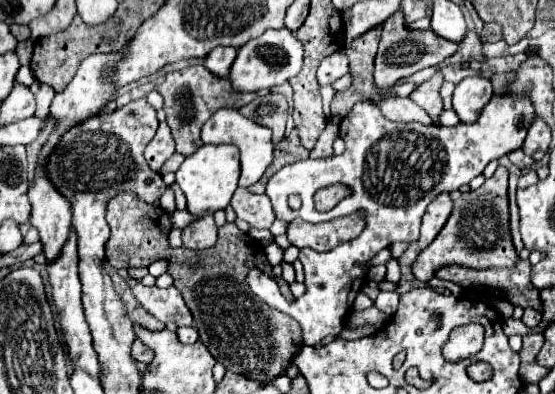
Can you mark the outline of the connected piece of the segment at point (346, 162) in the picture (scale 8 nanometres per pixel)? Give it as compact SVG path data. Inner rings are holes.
M502 94L492 96L474 124L438 128L424 126L420 122L392 122L384 118L376 104L368 100L356 102L348 118L340 124L340 136L346 142L346 152L328 160L308 158L280 168L270 178L266 196L272 202L276 218L284 222L292 222L296 216L306 222L326 222L336 216L360 212L366 220L362 234L324 254L302 248L300 262L304 266L306 292L294 302L288 302L280 294L276 280L260 270L248 274L252 292L268 306L292 316L302 326L304 344L314 346L328 336L338 336L344 330L344 318L350 312L356 294L366 282L366 270L360 264L374 258L392 242L416 242L420 236L420 220L426 212L426 206L440 192L458 190L482 174L490 160L502 158L520 148L528 128L534 122L534 114L534 102L528 94ZM324 184L346 184L352 194L342 198L342 202L332 210L318 212L314 208L314 192L324 188ZM290 194L298 194L302 198L300 210L288 208Z

